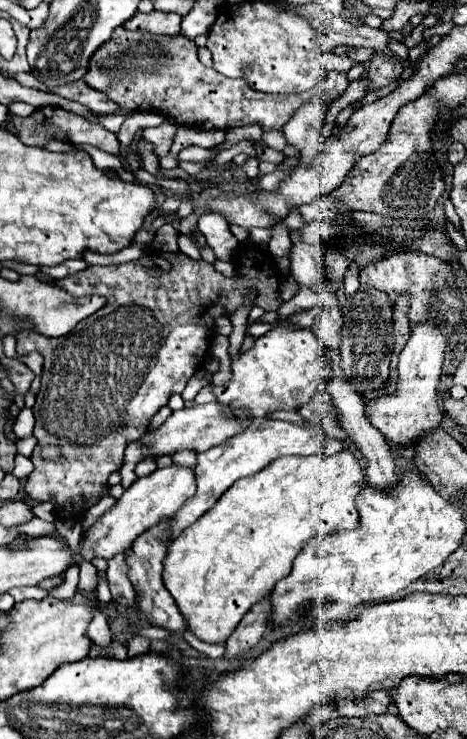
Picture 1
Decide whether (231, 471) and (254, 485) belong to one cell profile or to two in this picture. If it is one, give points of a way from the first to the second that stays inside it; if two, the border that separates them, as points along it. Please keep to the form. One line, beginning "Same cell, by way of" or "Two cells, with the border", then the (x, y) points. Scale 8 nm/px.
Two cells, with the border (201, 517), (207, 510), (215, 506), (219, 498), (237, 480), (249, 477), (250, 475), (257, 475), (269, 464), (281, 458), (300, 456)

